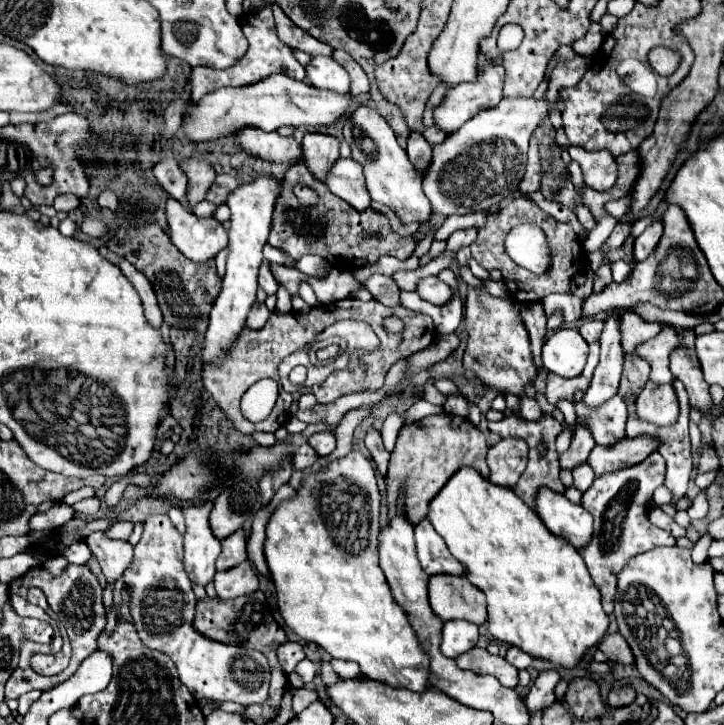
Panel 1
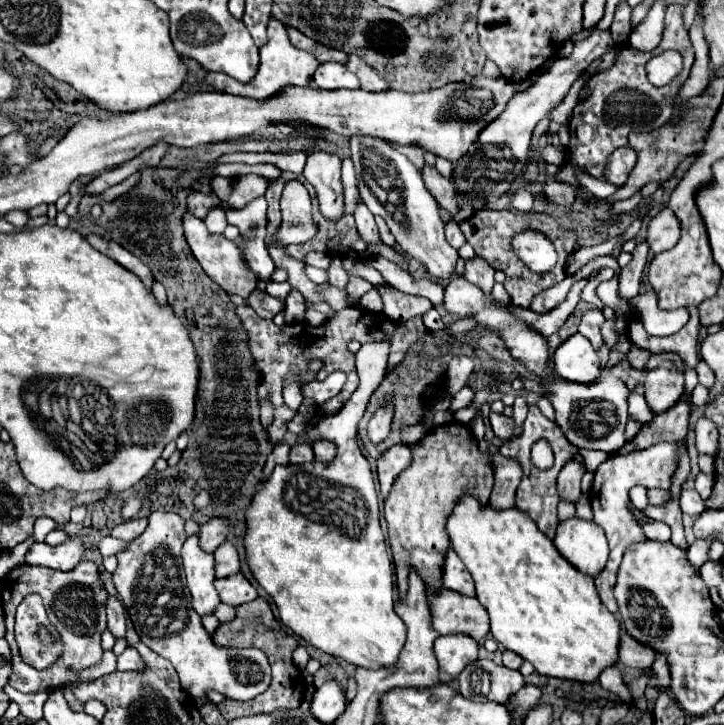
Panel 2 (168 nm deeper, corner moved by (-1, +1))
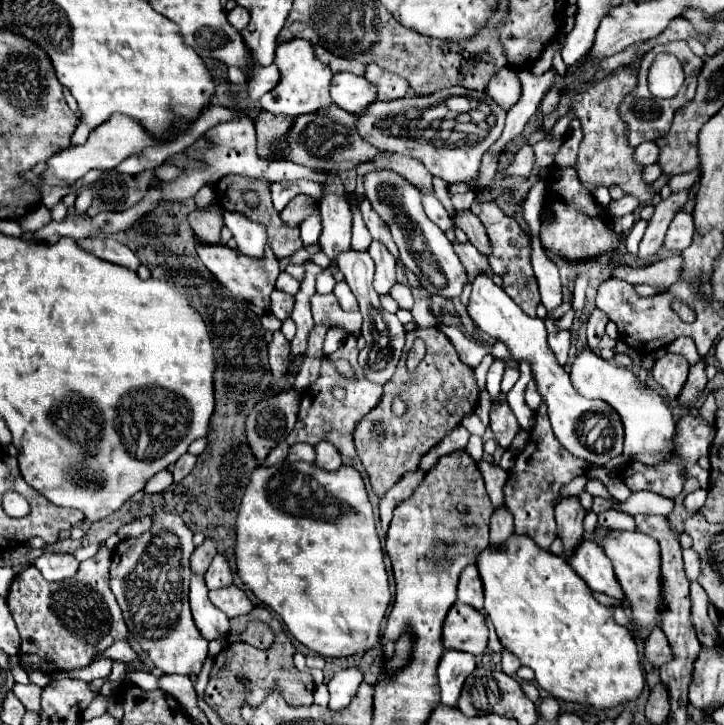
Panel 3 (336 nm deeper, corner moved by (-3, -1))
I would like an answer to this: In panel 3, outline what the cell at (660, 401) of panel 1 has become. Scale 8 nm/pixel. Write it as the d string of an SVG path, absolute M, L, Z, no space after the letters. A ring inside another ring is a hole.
M665 354L651 368L651 374L655 382L661 386L661 390L665 392L667 400L675 400L679 396L687 380L687 372L689 372L689 364L679 354Z

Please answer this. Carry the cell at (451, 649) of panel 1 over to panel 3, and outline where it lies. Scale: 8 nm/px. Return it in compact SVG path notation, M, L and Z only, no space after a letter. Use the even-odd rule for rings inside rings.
M445 650L439 662L439 688L441 704L455 706L463 688L465 678L475 670L475 656L459 650Z

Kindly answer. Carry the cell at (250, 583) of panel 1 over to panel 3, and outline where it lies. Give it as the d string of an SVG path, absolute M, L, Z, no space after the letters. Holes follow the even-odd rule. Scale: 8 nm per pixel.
M229 584L225 588L211 590L209 598L229 618L235 618L235 616L241 616L241 614L249 614L253 610L253 604L251 604L247 592L243 588L239 588L237 584Z

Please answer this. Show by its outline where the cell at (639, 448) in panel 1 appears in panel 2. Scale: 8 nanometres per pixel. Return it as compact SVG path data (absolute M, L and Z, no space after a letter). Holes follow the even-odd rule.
M683 394L675 406L655 416L655 424L651 424L651 428L643 428L643 432L639 432L631 442L627 442L619 452L649 448L659 440L683 440L687 436L691 410L693 410L693 404L689 400L689 394Z

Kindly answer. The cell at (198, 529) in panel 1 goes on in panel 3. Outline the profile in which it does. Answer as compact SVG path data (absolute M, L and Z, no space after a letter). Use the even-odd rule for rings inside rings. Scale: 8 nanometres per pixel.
M193 574L191 592L189 592L193 620L199 628L199 632L207 640L215 640L221 634L229 632L229 618L223 610L217 610L217 606L213 606L213 602L209 602L207 594L209 594L209 588L205 586L203 574Z

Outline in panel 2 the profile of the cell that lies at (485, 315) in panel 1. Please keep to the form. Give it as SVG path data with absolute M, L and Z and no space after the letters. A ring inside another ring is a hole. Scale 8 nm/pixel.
M477 254L465 262L465 280L469 280L471 284L477 284L485 292L491 292L491 288L495 284L493 274L495 274L495 268L489 266L487 260L483 260Z

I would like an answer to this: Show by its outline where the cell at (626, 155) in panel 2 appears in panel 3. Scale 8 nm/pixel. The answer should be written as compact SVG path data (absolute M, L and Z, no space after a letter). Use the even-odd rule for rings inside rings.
M643 142L641 146L635 148L633 152L633 160L641 166L649 166L649 164L655 164L657 162L657 156L659 156L659 148L653 144L653 142Z

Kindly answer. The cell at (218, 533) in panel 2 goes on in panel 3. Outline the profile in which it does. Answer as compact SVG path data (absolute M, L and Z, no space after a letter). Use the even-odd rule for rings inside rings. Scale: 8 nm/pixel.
M205 538L205 542L199 548L195 548L191 556L191 570L203 574L209 568L215 554L217 554L217 542L213 538Z

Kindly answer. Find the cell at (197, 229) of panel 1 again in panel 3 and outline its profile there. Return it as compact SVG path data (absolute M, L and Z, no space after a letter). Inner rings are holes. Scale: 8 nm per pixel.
M197 242L197 254L203 260L203 264L209 268L209 272L241 302L253 304L259 312L267 312L269 306L269 294L275 288L275 280L279 276L279 260L273 256L271 248L267 246L265 256L261 260L257 258L249 258L243 256L237 250L231 250L225 244L217 244L217 246L201 246Z

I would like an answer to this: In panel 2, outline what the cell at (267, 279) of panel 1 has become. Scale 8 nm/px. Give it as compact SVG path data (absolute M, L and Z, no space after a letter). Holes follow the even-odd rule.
M257 198L249 202L241 210L225 210L227 222L237 226L241 232L241 250L249 262L249 266L257 272L261 280L269 280L275 264L265 246L265 226L267 226L267 202L265 198Z

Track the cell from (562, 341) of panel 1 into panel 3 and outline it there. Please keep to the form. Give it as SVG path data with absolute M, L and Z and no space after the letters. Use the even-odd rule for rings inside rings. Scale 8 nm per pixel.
M585 348L571 364L571 382L585 398L601 398L609 402L621 416L625 426L625 450L633 460L643 464L657 464L671 454L671 438L675 434L675 418L667 400L655 390L645 388L629 368L605 362L599 354Z

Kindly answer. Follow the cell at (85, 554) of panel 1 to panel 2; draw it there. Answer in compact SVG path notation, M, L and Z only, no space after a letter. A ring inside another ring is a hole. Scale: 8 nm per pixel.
M69 538L59 546L49 546L45 542L33 544L25 556L25 562L31 566L45 566L61 572L69 572L83 558L85 546L81 538Z

